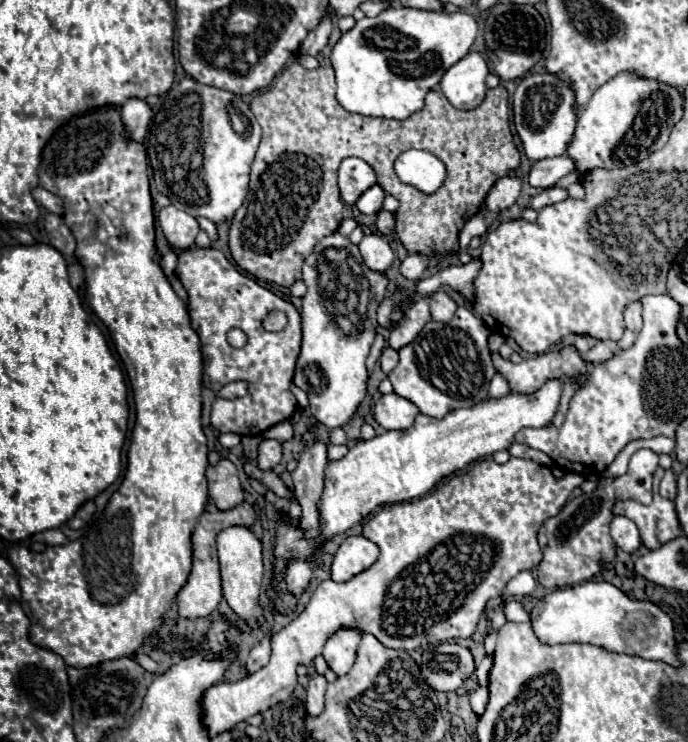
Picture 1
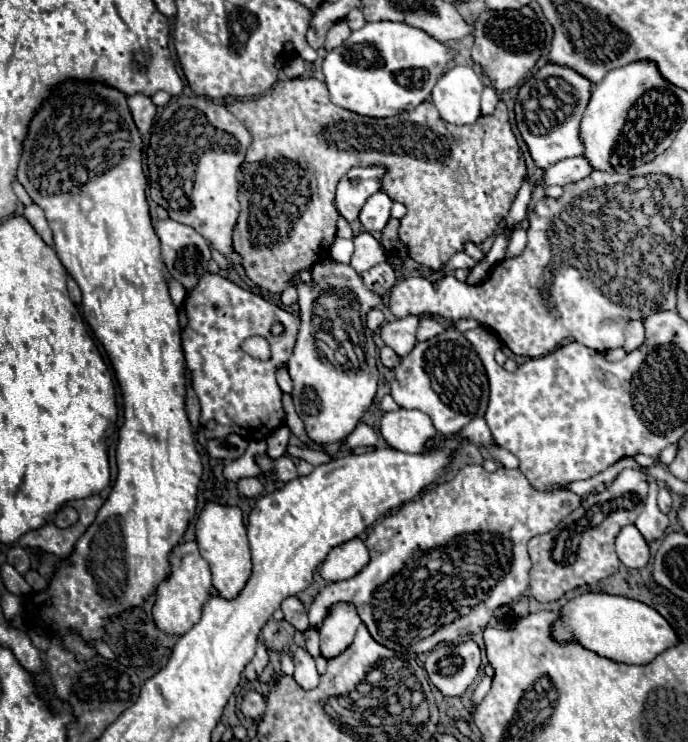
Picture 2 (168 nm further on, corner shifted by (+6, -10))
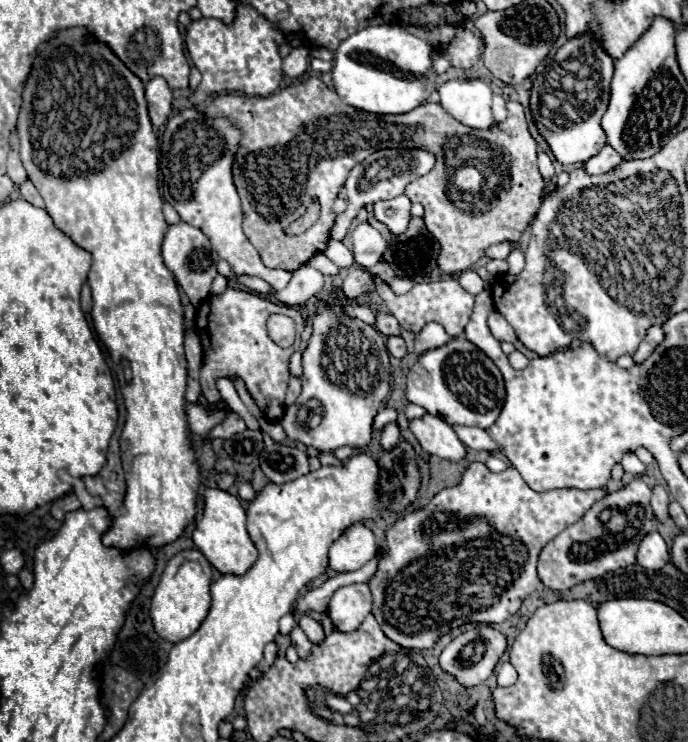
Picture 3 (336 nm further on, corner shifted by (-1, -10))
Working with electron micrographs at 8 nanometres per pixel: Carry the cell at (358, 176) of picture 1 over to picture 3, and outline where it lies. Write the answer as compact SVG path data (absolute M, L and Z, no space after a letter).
M378 150L370 154L364 162L356 164L346 180L346 202L348 202L348 214L352 218L358 216L362 208L368 204L374 204L376 200L388 200L394 196L400 196L404 192L404 186L412 182L414 178L424 176L434 166L434 156L424 150Z

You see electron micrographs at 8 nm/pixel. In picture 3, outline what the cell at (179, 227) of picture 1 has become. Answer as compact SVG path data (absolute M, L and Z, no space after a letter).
M186 222L172 224L164 236L162 256L164 256L166 266L176 276L176 282L182 286L182 290L190 298L190 302L194 306L200 306L204 302L204 298L210 296L210 286L212 286L214 276L216 276L216 266L220 260L218 252L212 248L208 236L204 236L202 230L186 224Z

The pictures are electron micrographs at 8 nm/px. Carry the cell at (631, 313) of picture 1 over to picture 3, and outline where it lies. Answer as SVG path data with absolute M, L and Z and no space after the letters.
M652 326L652 328L648 328L644 340L640 342L638 350L636 350L634 356L632 356L634 362L642 362L642 360L646 360L646 358L650 356L650 352L652 352L662 340L664 340L664 332L662 332L660 326Z

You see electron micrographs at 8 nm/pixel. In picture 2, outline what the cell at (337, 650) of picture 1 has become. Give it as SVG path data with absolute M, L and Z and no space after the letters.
M349 602L333 604L319 628L321 654L329 658L329 656L337 656L337 652L343 652L353 642L359 624L361 618L353 604Z

